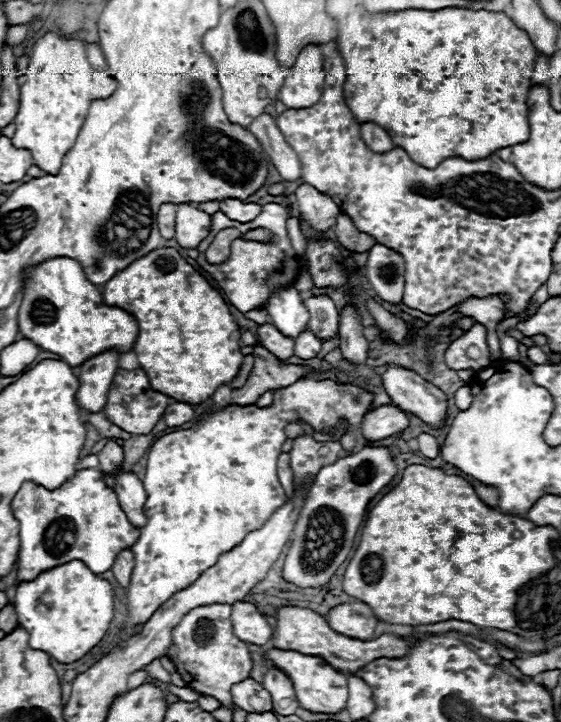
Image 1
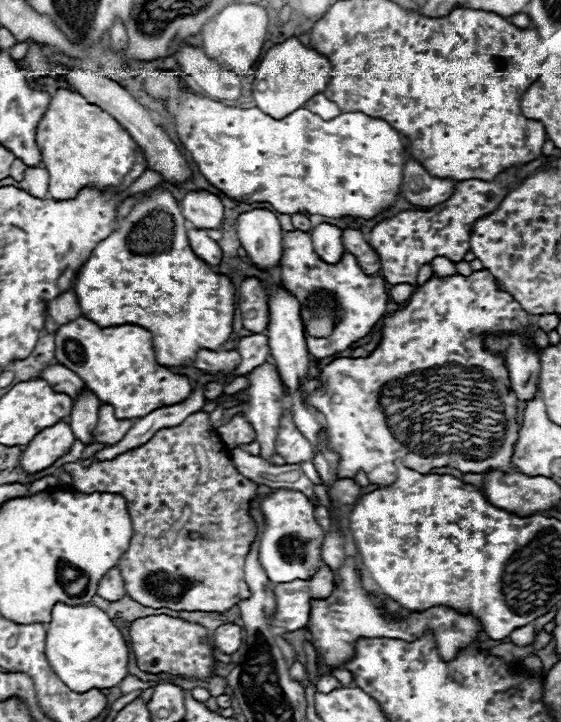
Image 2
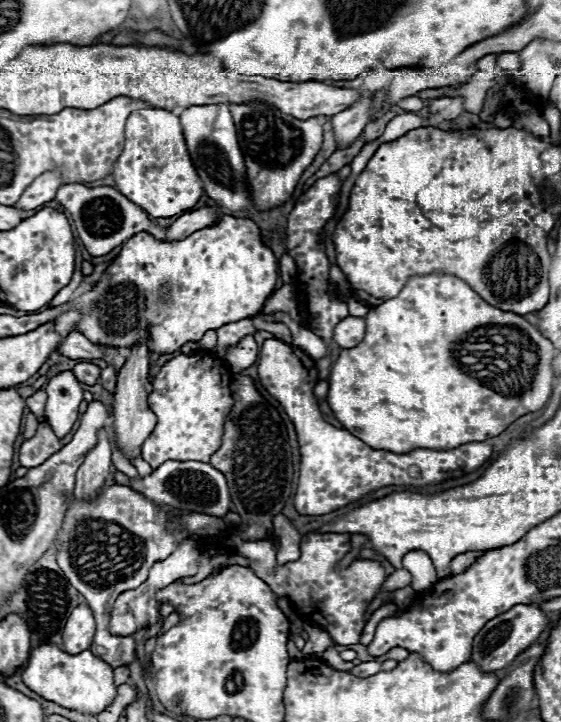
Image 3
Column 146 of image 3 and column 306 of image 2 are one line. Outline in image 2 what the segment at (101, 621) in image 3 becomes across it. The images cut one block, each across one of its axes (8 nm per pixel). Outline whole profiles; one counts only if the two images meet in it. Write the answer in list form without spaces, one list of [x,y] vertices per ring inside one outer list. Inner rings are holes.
[[[276,488],[262,502],[260,510],[264,514],[264,532],[260,536],[258,560],[266,570],[270,582],[292,582],[298,578],[308,578],[320,562],[322,526],[314,520],[314,506],[310,500],[296,490]]]

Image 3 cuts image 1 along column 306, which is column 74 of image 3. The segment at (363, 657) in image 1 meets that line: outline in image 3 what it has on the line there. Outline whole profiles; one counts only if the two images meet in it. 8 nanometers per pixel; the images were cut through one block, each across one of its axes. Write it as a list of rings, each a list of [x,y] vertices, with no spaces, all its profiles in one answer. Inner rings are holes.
[[[78,606],[76,610],[72,610],[66,626],[64,626],[64,650],[68,654],[78,654],[82,650],[88,650],[92,644],[96,632],[96,624],[94,624],[94,616],[92,610],[88,606]]]

